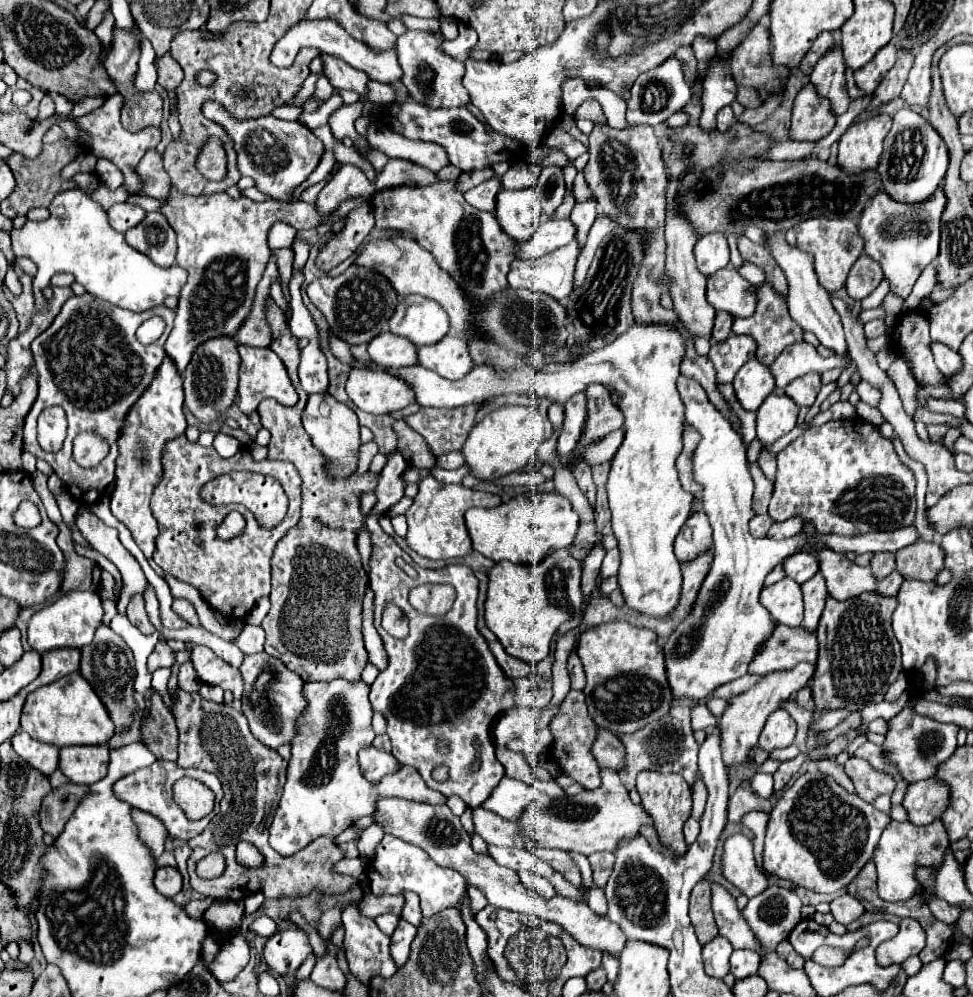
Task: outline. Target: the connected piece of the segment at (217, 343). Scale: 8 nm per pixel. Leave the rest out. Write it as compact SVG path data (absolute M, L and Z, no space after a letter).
M218 336L202 342L184 370L184 406L196 416L200 424L214 424L220 420L226 410L234 404L238 396L238 366L240 366L240 356L238 356L238 342L234 336Z

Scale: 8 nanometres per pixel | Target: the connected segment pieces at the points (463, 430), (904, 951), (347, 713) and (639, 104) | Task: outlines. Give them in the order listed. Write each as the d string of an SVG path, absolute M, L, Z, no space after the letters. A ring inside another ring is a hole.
M460 406L452 410L440 408L420 408L416 414L408 416L406 422L418 434L424 436L434 456L460 450L474 426L478 406Z
M906 918L900 922L900 932L878 946L876 960L880 966L888 966L894 962L902 964L906 958L920 954L924 946L926 946L924 928L920 926L920 922Z
M336 678L332 682L304 682L304 698L308 706L294 726L288 780L270 824L270 846L278 854L292 856L320 836L344 832L358 818L372 814L374 804L382 798L396 796L428 802L432 806L446 804L446 796L428 788L410 766L402 766L394 776L386 776L378 784L362 774L358 750L370 746L372 734L368 734L370 738L356 734L356 718L360 720L358 712L362 710L372 712L368 692L370 686L364 680L350 682L346 678ZM360 704L364 704L364 708L360 708Z
M676 56L666 58L660 66L640 74L632 88L630 88L630 102L626 110L626 120L630 124L648 124L648 126L658 126L664 124L672 114L680 112L688 102L692 100L692 88L684 80L684 74L680 70L680 62Z

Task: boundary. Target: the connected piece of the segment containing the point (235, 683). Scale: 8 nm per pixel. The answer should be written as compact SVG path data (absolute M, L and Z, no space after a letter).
M198 645L193 648L192 662L198 672L198 678L206 684L216 684L224 690L232 690L234 698L242 698L244 682L240 670L224 662L206 646Z

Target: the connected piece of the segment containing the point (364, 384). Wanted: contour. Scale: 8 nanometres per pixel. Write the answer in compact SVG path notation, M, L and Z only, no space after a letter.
M354 368L346 382L350 400L364 412L390 414L416 402L412 386L386 370Z

